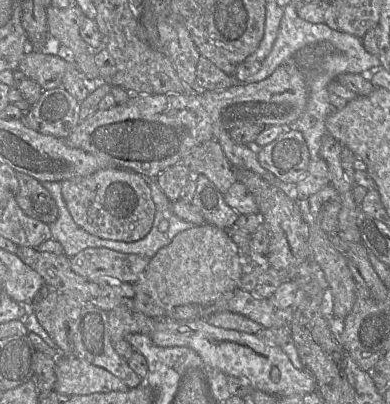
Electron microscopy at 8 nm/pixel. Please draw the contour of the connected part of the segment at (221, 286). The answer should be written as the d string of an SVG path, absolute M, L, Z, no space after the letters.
M206 223L177 234L169 245L161 248L150 259L142 278L135 284L140 284L142 290L154 298L161 306L209 305L227 293L240 290L241 278L245 272L246 265L243 263L238 246L230 237L229 230L220 229Z

